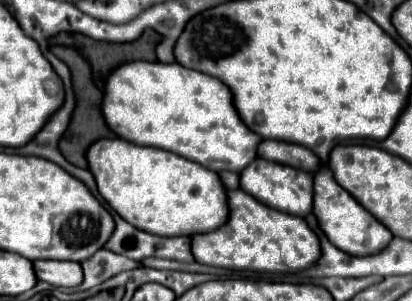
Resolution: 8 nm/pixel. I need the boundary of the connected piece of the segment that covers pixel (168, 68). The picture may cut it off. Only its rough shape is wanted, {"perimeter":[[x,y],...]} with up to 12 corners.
{"perimeter":[[130,61],[104,85],[118,137],[240,173],[262,141],[220,79]]}

